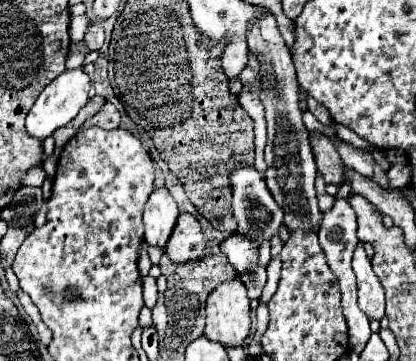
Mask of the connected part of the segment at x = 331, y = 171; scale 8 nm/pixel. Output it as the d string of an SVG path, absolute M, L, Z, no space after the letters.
M311 133L311 147L317 161L317 169L323 175L325 183L333 183L337 187L343 185L343 161L337 153L337 147L321 133Z

